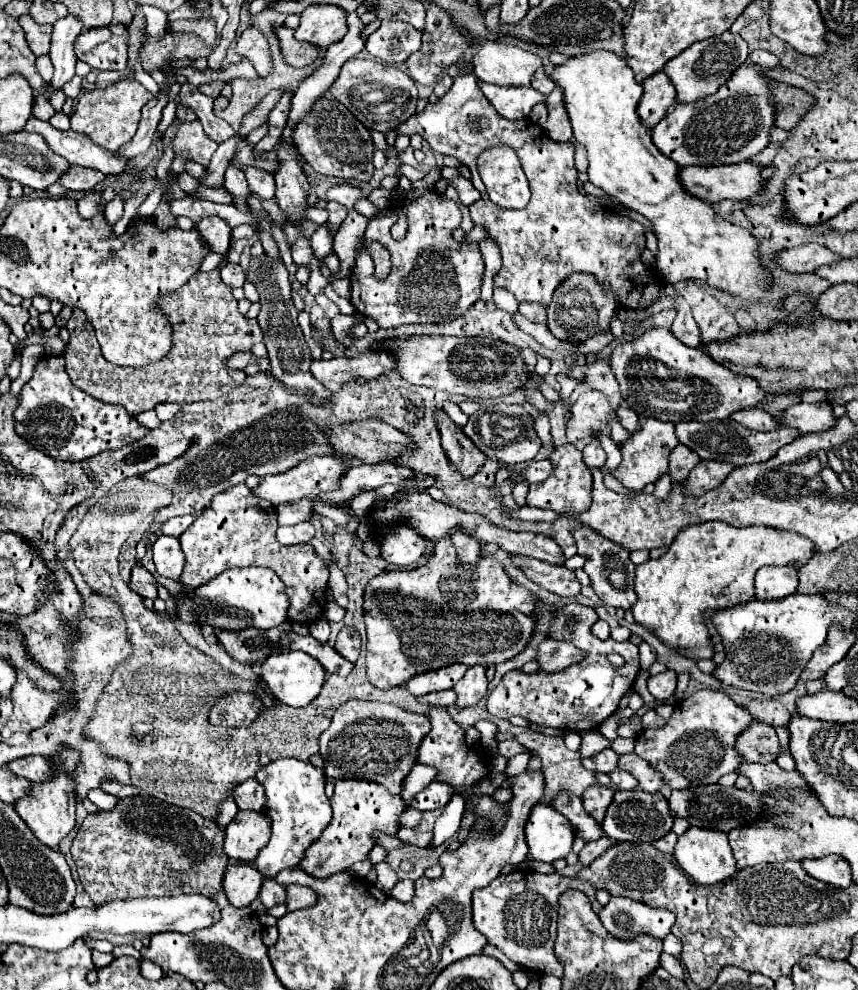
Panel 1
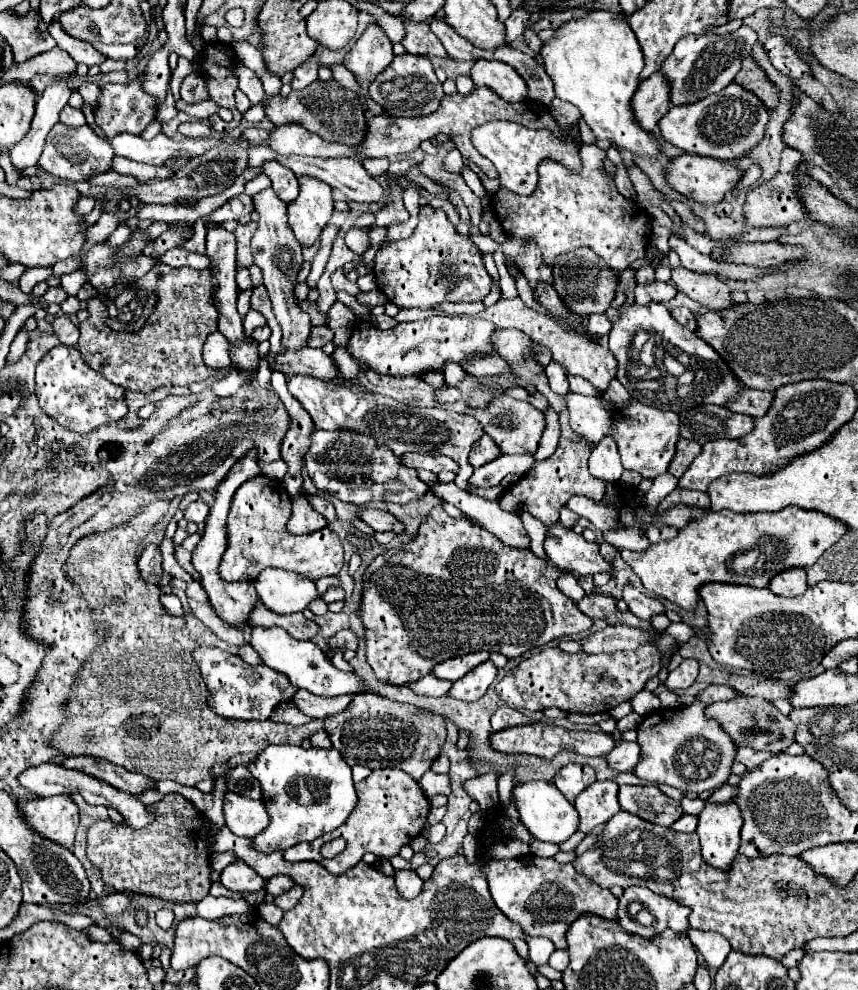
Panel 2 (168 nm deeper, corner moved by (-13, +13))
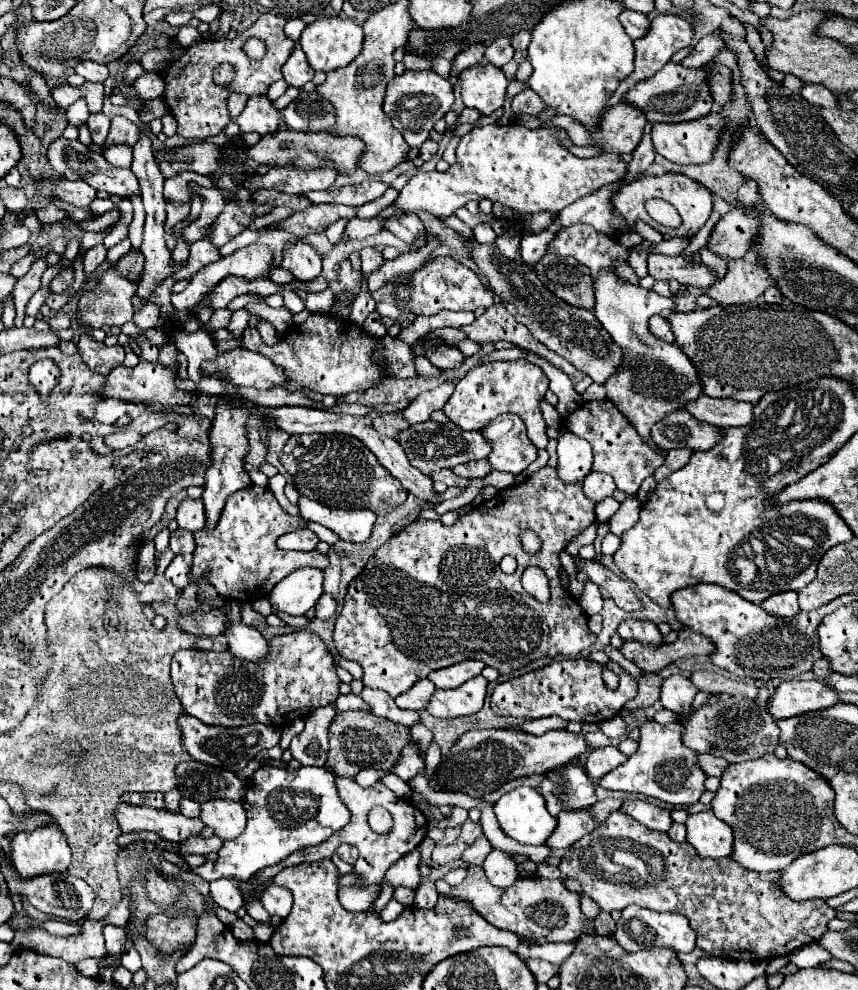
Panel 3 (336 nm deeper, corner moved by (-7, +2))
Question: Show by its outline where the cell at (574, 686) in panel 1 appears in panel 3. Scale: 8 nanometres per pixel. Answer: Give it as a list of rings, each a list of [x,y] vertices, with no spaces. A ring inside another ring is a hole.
[[[585,658],[562,659],[552,661],[550,665],[544,665],[540,669],[514,677],[510,681],[498,683],[492,693],[492,711],[496,715],[504,717],[524,717],[524,719],[540,719],[558,715],[566,721],[578,721],[578,723],[604,723],[606,719],[616,717],[622,707],[632,701],[638,693],[636,679],[622,669],[618,663],[600,663],[586,661]],[[610,669],[620,677],[620,683],[616,689],[608,689],[602,671]]]

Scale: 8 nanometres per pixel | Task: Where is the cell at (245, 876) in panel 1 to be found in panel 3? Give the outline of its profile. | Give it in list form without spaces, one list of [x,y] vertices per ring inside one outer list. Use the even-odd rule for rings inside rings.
[[[228,877],[212,881],[210,883],[210,895],[212,895],[216,905],[220,905],[220,907],[224,907],[228,911],[238,911],[244,905],[240,887],[236,885],[234,879],[228,879]]]

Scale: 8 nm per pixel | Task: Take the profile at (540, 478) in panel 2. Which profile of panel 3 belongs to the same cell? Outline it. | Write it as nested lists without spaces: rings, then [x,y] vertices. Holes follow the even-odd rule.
[[[542,467],[526,481],[506,487],[504,491],[498,491],[496,497],[480,503],[470,515],[464,517],[464,523],[456,521],[446,527],[440,521],[422,519],[408,525],[402,533],[394,535],[388,543],[376,549],[364,571],[350,583],[344,609],[334,627],[334,641],[340,655],[362,665],[366,687],[382,689],[390,697],[406,693],[416,681],[428,677],[432,671],[466,659],[478,659],[500,673],[512,673],[528,661],[544,655],[578,655],[594,643],[596,635],[588,629],[588,615],[558,581],[558,553],[574,535],[596,519],[594,505],[596,503],[584,495],[582,483],[568,485],[560,481],[556,467]],[[522,531],[534,531],[540,537],[542,547],[538,553],[524,551],[520,543]],[[504,555],[512,555],[518,561],[512,575],[506,575],[500,569],[500,560]],[[528,565],[544,569],[550,579],[548,603],[536,601],[522,589],[520,575]]]

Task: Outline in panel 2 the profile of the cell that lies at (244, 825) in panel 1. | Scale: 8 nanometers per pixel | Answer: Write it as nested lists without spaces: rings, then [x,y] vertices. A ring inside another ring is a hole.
[[[234,792],[224,794],[224,818],[226,826],[236,834],[250,838],[262,828],[266,828],[266,808],[262,800],[250,800],[246,796],[238,796]]]

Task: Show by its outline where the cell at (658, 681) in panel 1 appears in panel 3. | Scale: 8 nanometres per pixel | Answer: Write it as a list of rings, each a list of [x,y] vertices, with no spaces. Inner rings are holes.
[[[672,675],[672,677],[664,679],[664,683],[662,683],[660,703],[664,709],[684,713],[690,709],[696,693],[698,693],[698,689],[694,687],[694,683],[688,677]]]

